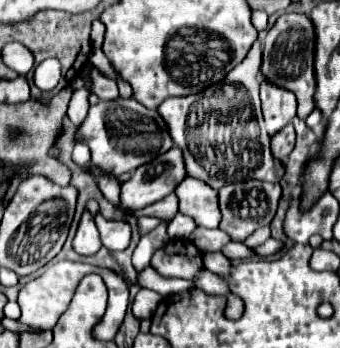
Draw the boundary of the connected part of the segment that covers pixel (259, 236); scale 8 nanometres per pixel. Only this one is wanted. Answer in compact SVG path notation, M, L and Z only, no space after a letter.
M261 227L261 229L257 229L257 231L251 235L251 239L245 241L245 245L249 245L249 247L259 247L259 245L263 245L269 237L271 237L269 227Z

